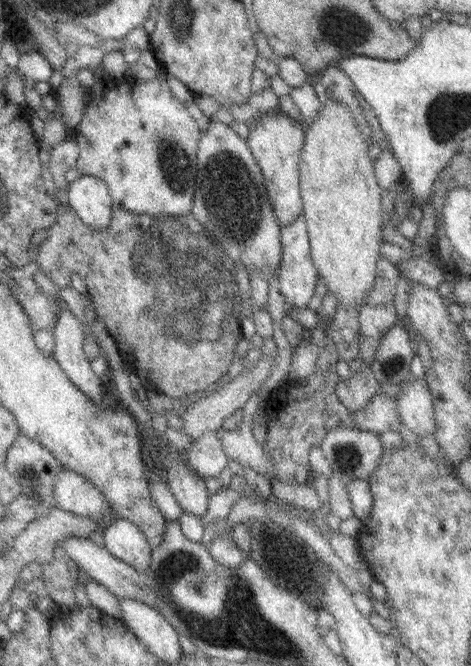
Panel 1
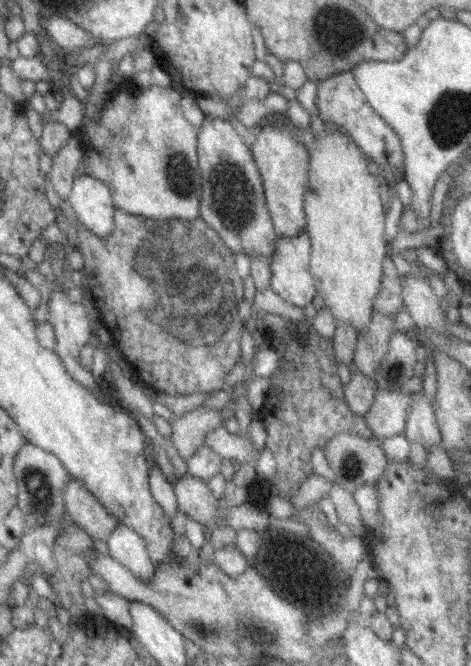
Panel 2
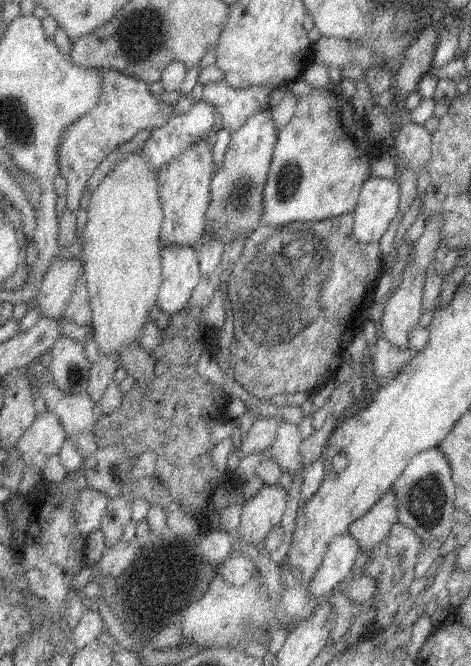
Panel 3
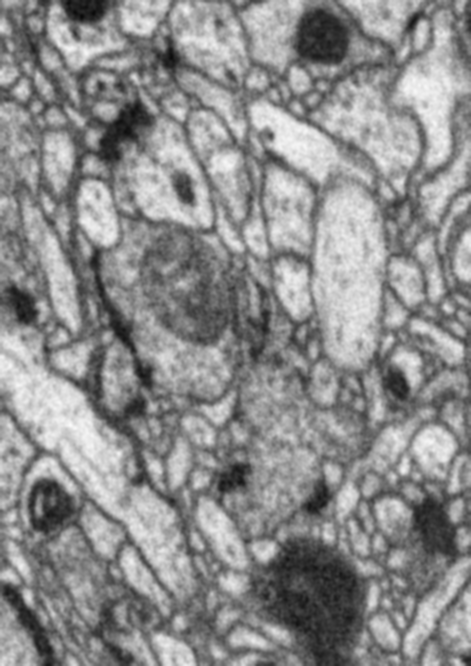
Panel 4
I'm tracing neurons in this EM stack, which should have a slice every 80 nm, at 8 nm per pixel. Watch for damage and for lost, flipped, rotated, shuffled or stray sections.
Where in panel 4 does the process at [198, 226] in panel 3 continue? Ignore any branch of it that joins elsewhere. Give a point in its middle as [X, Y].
[287, 201]

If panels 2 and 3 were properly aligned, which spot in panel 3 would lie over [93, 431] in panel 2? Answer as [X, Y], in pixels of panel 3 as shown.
[377, 431]

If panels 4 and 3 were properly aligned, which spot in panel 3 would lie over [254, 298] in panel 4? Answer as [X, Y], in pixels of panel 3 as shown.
[216, 298]

